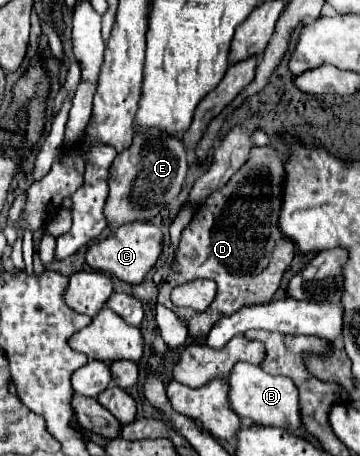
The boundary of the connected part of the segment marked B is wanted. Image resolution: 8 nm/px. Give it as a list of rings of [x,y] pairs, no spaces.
[[[237,362],[229,372],[229,404],[237,416],[249,418],[261,426],[277,426],[289,432],[301,426],[297,414],[297,388],[285,376],[271,376],[261,370],[261,366],[249,362]]]

